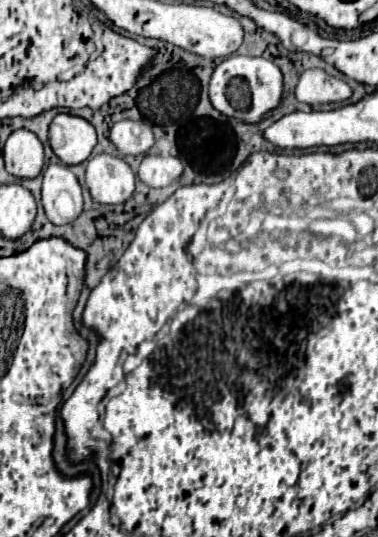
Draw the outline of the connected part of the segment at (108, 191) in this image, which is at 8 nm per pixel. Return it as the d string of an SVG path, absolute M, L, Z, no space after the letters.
M106 152L90 156L86 166L86 186L96 202L122 204L134 192L136 176L118 156Z

